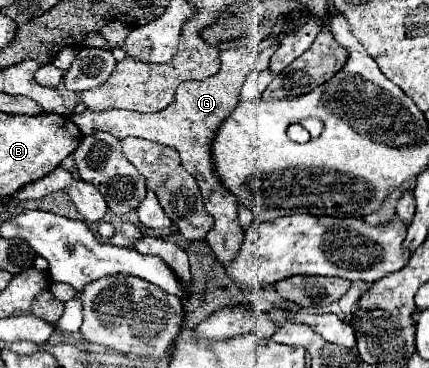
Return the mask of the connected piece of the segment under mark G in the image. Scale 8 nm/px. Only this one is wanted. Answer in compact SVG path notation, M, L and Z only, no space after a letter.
M272 45L264 51L246 51L246 49L230 49L220 53L220 71L204 81L186 81L180 83L176 89L174 101L162 109L160 113L136 113L136 111L122 111L122 109L106 109L106 111L84 111L70 115L70 121L76 123L76 127L82 131L82 135L92 135L96 131L108 131L116 139L124 139L128 135L150 139L162 145L168 145L178 151L184 169L196 179L206 211L214 217L214 225L210 227L206 235L206 243L210 245L214 257L220 265L232 263L232 259L238 255L238 249L244 239L244 231L238 225L238 203L236 197L228 193L228 189L218 181L212 155L210 155L210 143L220 127L220 123L228 117L232 107L240 101L240 87L250 71L256 69L268 69L272 53L278 49L278 45Z

